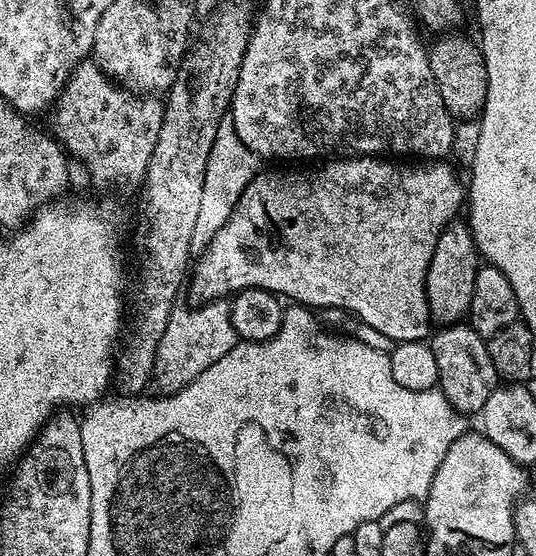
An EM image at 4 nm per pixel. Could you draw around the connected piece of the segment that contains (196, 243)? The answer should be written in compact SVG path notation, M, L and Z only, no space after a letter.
M232 119L224 120L219 126L219 134L215 134L215 142L207 158L199 215L195 221L195 230L191 230L191 250L194 254L204 252L215 238L215 234L227 222L227 218L231 218L243 190L247 190L247 186L259 171L257 164L259 164L258 157L254 156L252 150L241 141Z

